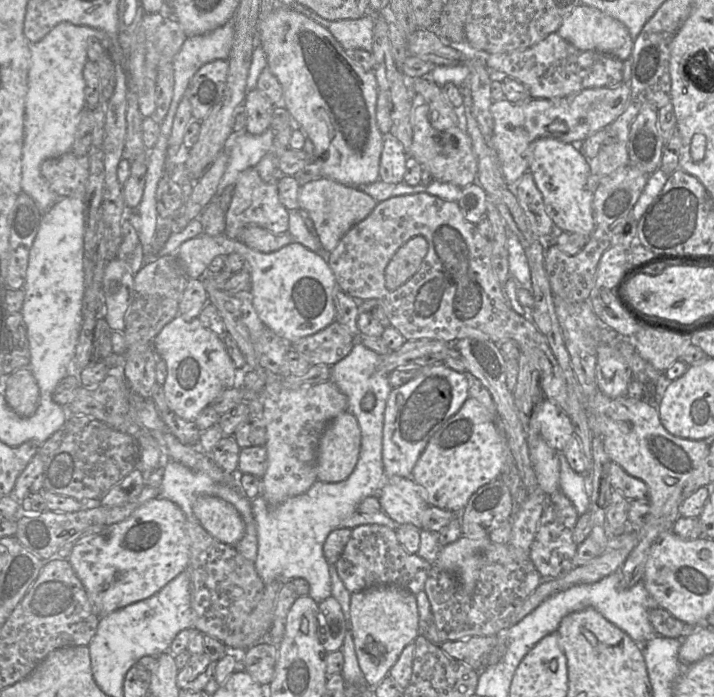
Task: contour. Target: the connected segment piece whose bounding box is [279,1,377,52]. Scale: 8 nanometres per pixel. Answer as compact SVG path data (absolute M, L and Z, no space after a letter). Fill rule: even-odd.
M279 1L279 5L292 8L326 28L345 51L361 49L372 51L372 36L377 14L367 13L355 20L326 20L293 1Z

